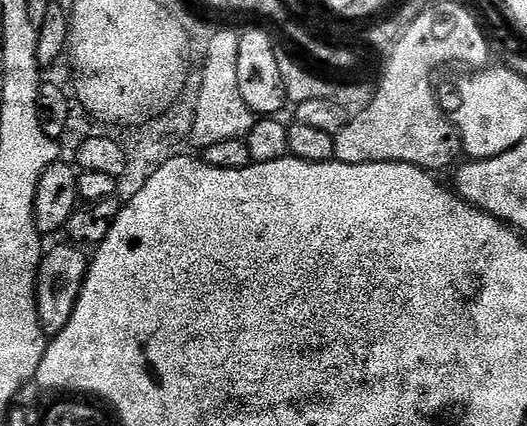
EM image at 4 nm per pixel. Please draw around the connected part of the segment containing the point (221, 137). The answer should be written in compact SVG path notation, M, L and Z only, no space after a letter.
M217 30L214 35L214 41L210 43L208 52L210 53L210 65L206 65L205 75L208 79L204 79L204 99L200 99L200 123L196 123L196 139L200 139L200 149L209 147L210 145L218 145L218 141L230 141L231 139L244 139L250 132L252 127L257 122L257 116L252 111L250 105L246 103L243 97L242 89L240 87L240 73L239 73L239 49L240 49L240 36L241 32L237 31L219 31Z

